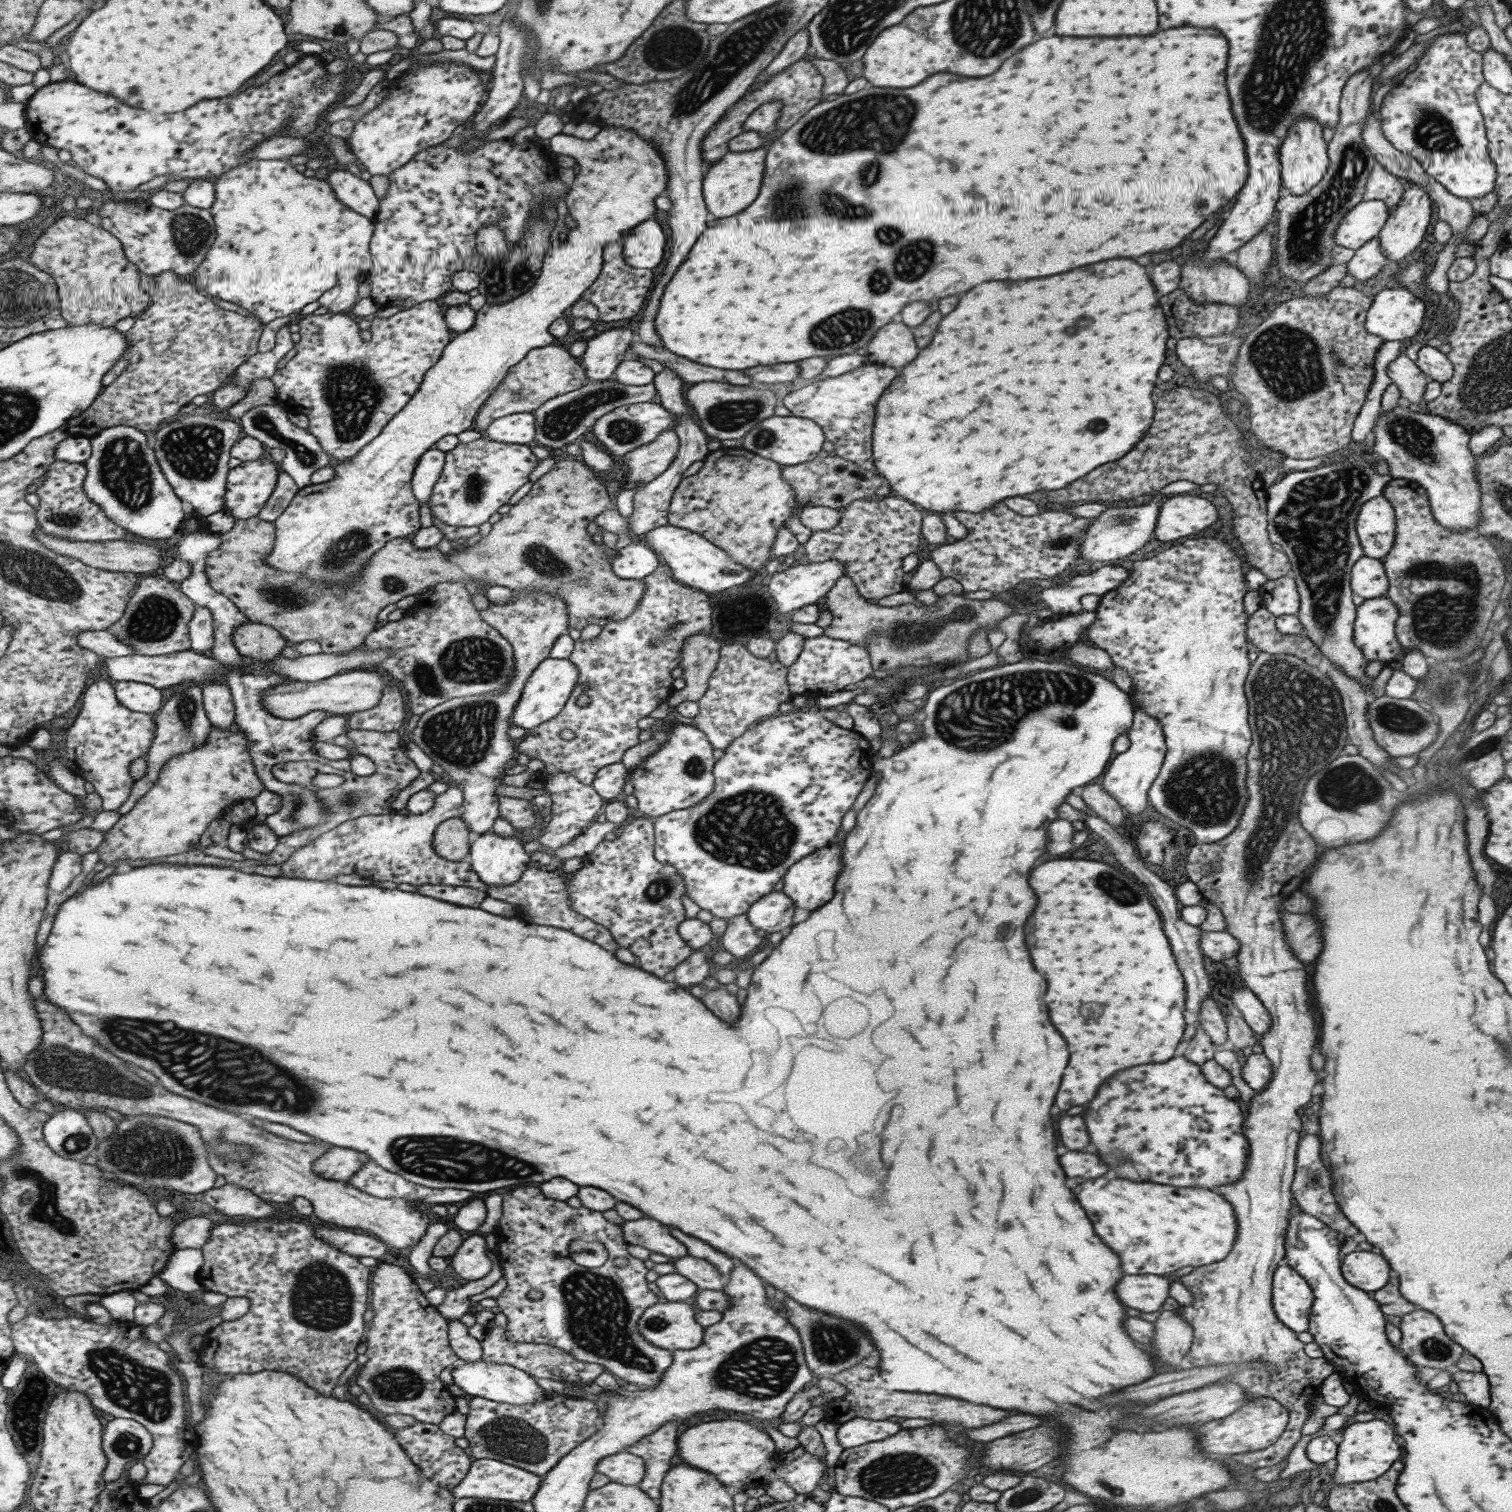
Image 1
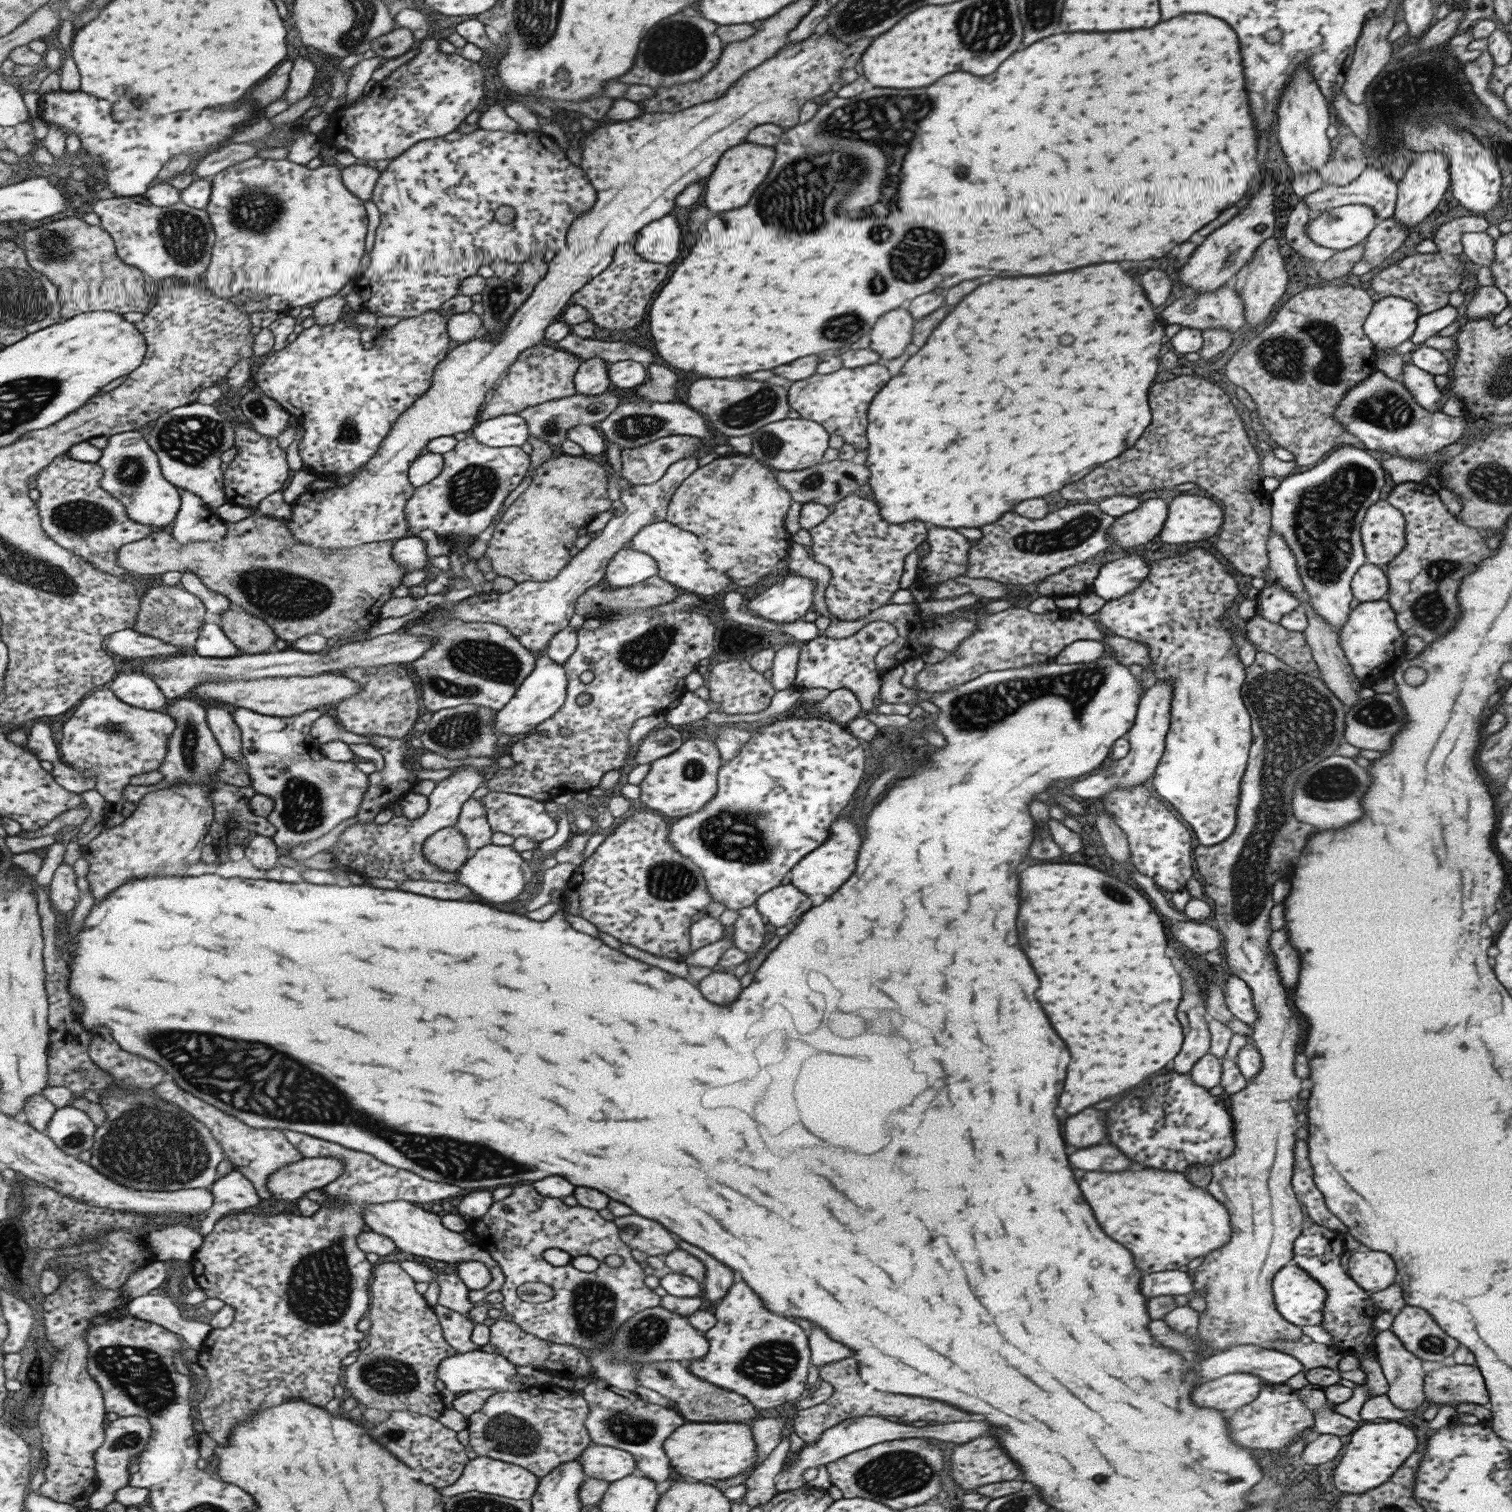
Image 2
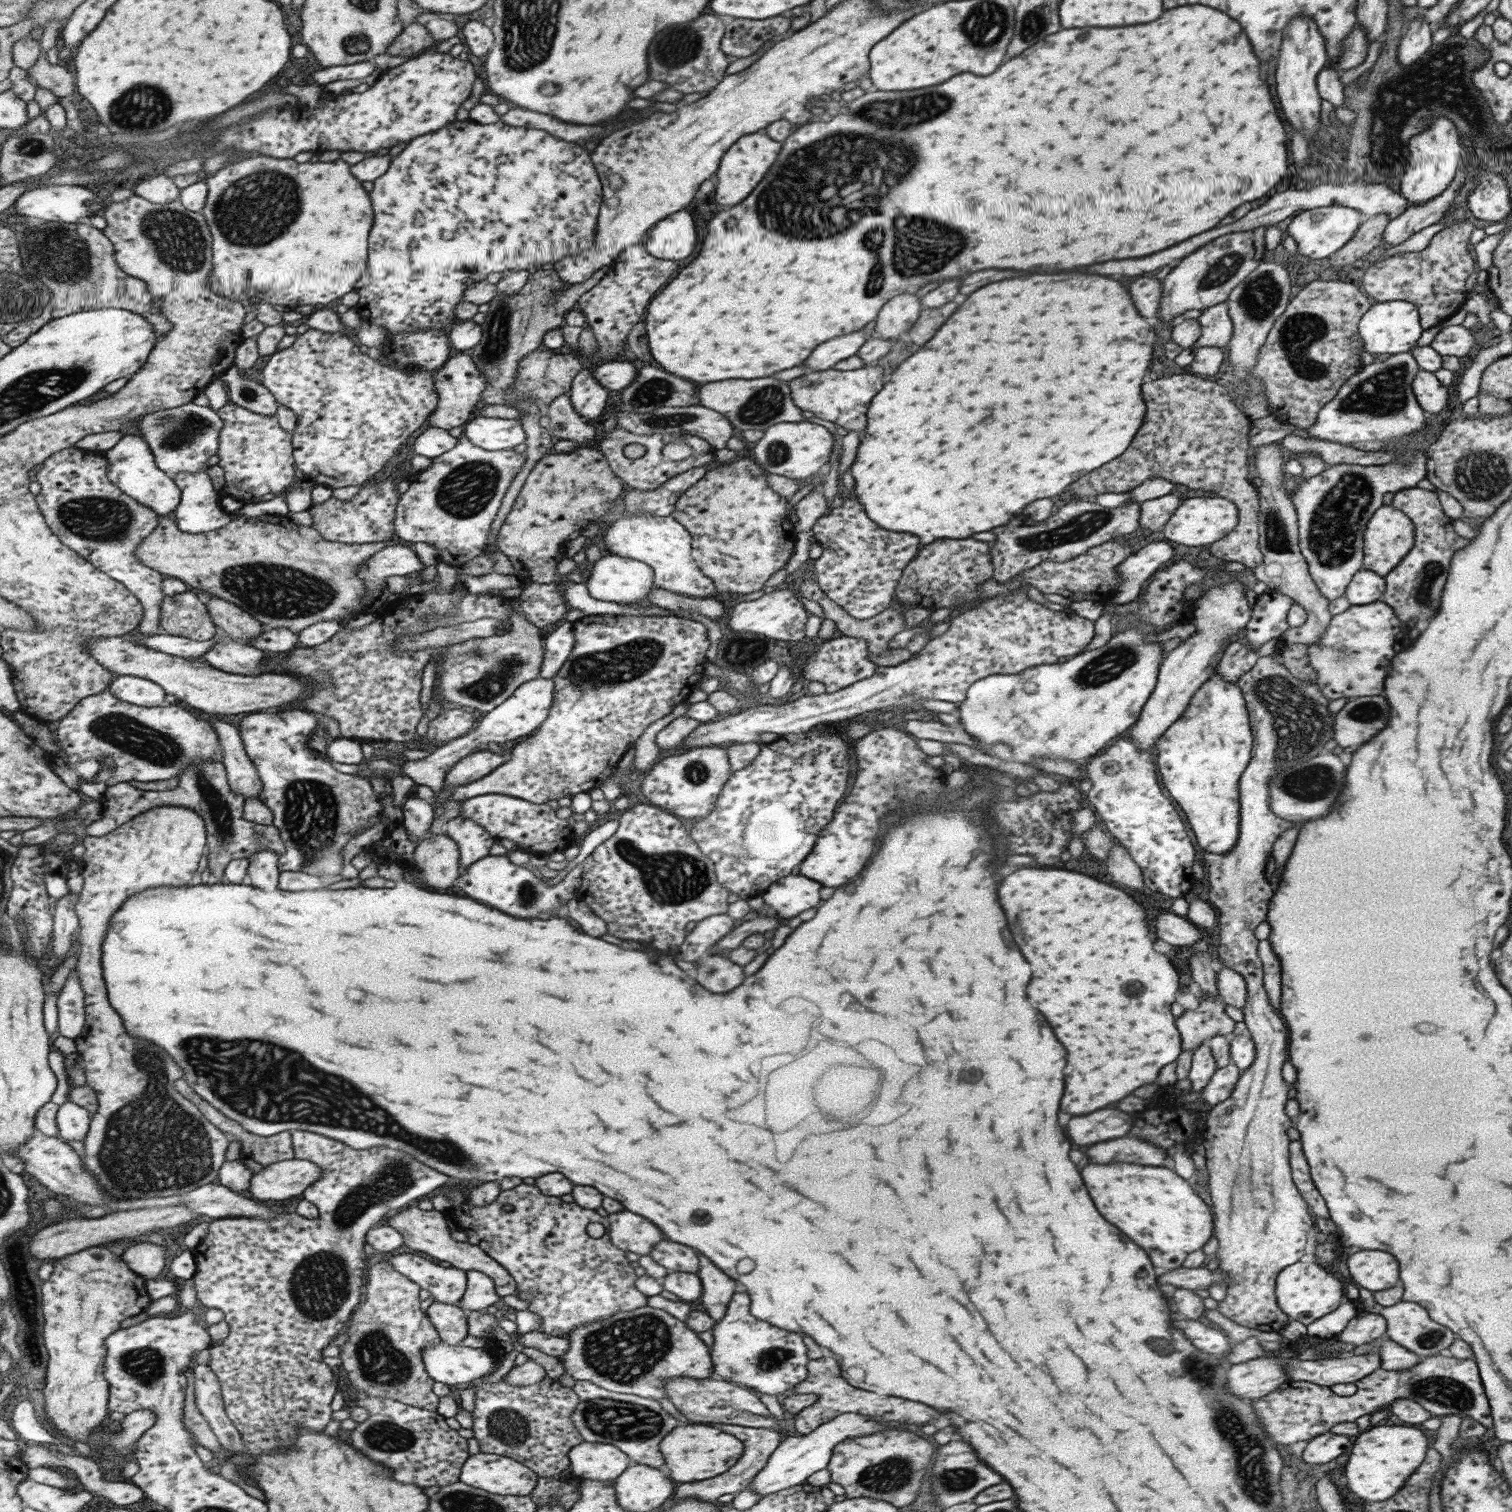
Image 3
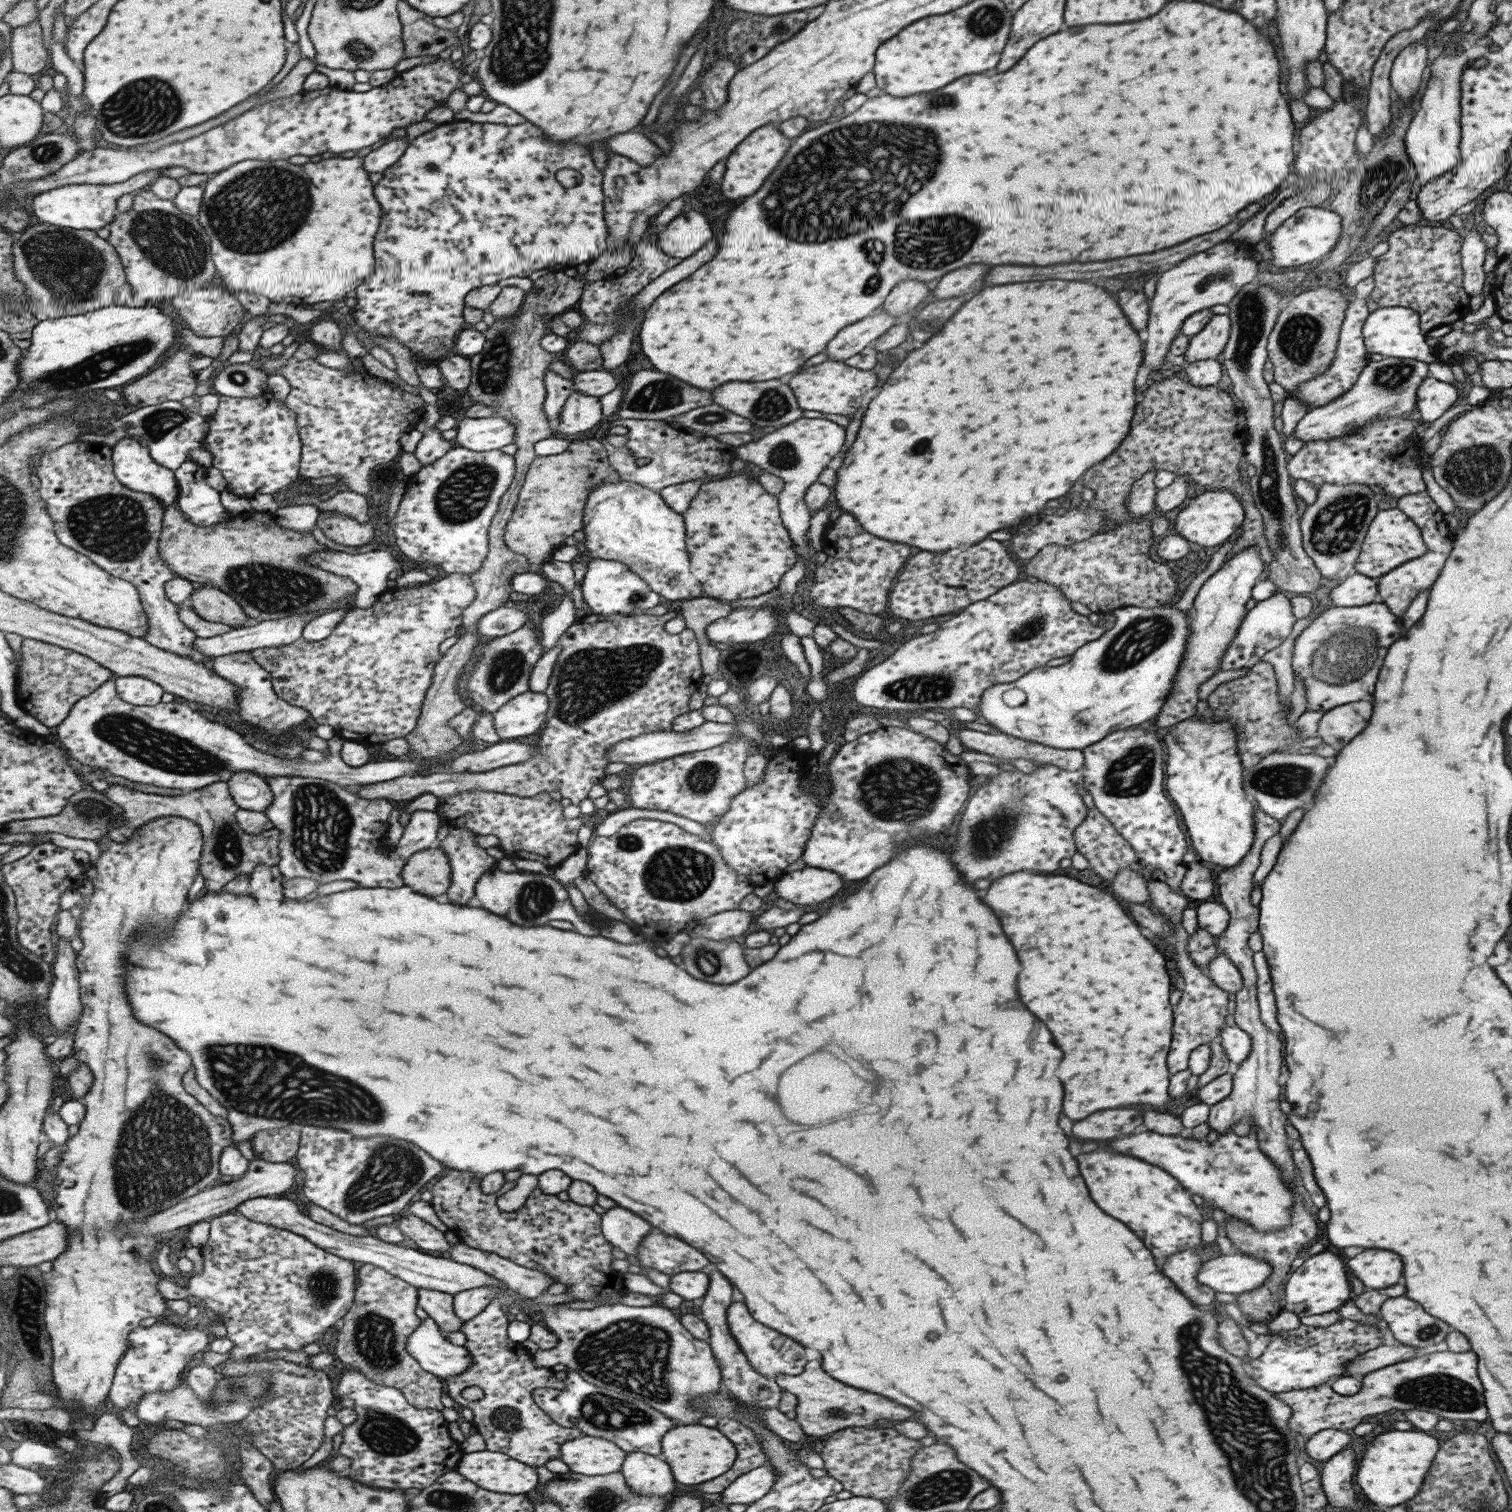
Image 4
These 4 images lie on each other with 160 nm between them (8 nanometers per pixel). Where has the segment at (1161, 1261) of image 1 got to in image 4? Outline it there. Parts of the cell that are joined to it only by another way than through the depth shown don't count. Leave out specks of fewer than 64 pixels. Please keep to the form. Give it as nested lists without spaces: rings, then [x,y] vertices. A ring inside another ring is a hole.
[[[1113,1152],[1079,1154],[1077,1166],[1091,1200],[1105,1214],[1123,1222],[1151,1250],[1155,1260],[1199,1246],[1201,1214],[1179,1182],[1161,1168]]]

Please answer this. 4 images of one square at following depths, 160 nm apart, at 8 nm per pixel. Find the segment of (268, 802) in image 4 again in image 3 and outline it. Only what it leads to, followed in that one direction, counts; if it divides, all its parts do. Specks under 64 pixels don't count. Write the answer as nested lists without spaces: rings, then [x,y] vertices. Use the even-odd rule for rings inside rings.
[[[214,720],[211,723],[224,752],[223,761],[233,790],[245,798],[260,797],[263,794],[263,781],[259,776],[258,767],[254,765],[246,751],[241,730],[221,720]]]

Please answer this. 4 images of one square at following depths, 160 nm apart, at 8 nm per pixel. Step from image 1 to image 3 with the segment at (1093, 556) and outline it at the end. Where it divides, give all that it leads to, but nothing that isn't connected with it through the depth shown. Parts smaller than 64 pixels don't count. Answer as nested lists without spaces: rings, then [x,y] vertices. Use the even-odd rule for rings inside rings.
[[[1170,492],[1159,498],[1142,502],[1139,509],[1138,527],[1160,531],[1167,523],[1167,519],[1171,518],[1180,501],[1176,494]]]

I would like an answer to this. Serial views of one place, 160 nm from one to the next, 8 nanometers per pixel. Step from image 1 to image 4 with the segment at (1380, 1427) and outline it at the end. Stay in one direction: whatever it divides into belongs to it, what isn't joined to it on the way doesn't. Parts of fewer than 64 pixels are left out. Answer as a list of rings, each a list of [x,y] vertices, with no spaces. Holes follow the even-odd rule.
[[[1382,1430],[1364,1445],[1362,1457],[1356,1464],[1355,1482],[1373,1505],[1391,1508],[1403,1504],[1419,1492],[1437,1449],[1437,1440],[1423,1431]]]

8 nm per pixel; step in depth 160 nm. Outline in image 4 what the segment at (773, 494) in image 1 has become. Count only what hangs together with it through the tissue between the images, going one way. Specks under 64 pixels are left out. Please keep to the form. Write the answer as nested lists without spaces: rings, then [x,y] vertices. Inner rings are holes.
[[[739,473],[702,482],[681,517],[690,573],[700,584],[704,596],[731,601],[765,594],[778,586],[779,580],[789,573],[796,561],[793,542],[779,517],[776,495],[769,494],[758,480],[749,478],[747,474]]]

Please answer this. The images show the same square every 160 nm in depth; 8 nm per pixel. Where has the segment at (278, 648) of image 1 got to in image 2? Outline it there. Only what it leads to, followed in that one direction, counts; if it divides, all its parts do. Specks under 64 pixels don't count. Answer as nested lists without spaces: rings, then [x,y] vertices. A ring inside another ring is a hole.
[[[238,607],[230,608],[221,615],[221,627],[247,655],[269,653],[279,639],[268,622]]]

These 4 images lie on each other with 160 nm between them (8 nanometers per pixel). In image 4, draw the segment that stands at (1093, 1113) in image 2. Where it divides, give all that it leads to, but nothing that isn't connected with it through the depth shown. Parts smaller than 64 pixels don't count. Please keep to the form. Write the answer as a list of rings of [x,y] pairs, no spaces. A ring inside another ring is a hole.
[[[1103,1110],[1099,1114],[1089,1114],[1087,1118],[1073,1124],[1071,1134],[1077,1140],[1109,1140],[1121,1134],[1129,1134],[1141,1124],[1141,1114],[1137,1110]]]

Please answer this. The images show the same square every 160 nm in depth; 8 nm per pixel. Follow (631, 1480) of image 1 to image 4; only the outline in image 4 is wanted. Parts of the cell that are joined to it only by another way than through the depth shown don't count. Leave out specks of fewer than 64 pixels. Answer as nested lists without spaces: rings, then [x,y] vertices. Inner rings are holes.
[[[582,1435],[568,1440],[560,1446],[560,1459],[568,1466],[568,1469],[576,1474],[584,1476],[599,1476],[612,1474],[620,1470],[622,1467],[626,1452],[615,1446],[613,1442],[609,1442],[604,1438],[595,1438],[592,1436]]]

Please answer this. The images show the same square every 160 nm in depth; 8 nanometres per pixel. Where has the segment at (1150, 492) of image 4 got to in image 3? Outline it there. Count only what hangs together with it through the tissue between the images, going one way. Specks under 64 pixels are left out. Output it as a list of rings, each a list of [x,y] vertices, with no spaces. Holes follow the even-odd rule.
[[[1128,500],[1117,508],[1105,508],[1088,501],[1070,501],[1045,520],[1033,522],[1023,516],[1019,520],[1013,518],[1007,524],[997,526],[990,531],[995,535],[995,540],[989,545],[988,555],[992,566],[992,579],[997,584],[1003,584],[1044,560],[1065,562],[1117,536],[1133,533],[1139,524],[1140,504],[1141,502]]]

